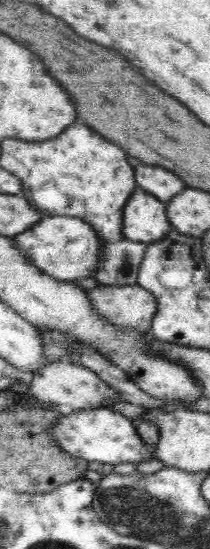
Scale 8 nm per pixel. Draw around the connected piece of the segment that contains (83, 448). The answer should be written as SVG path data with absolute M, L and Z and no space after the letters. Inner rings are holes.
M100 409L96 412L77 412L65 410L65 417L53 428L53 437L60 448L67 450L72 456L85 461L97 461L104 464L118 465L122 463L142 463L154 458L148 442L140 438L135 423L120 413Z

